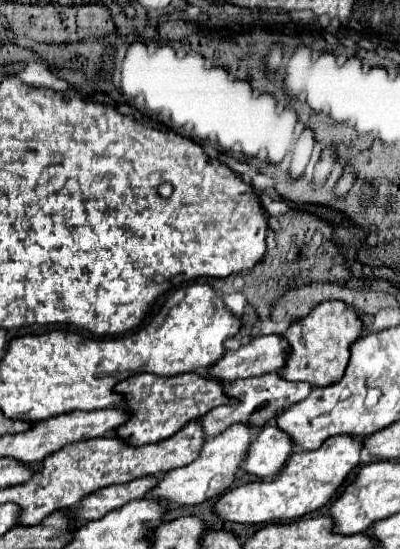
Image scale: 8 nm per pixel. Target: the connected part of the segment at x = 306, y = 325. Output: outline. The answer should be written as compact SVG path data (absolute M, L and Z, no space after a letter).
M325 301L283 333L283 337L291 341L293 351L289 353L287 365L279 371L279 375L289 381L307 381L313 387L327 387L339 383L351 357L351 345L361 335L363 321L355 313L355 309L343 305L343 301Z

